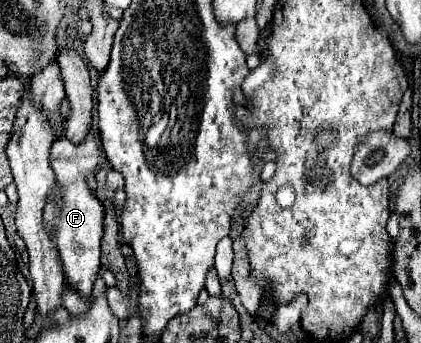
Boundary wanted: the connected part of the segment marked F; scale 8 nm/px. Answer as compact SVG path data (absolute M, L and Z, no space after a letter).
M89 133L87 141L75 145L67 137L59 137L51 145L49 161L57 177L57 191L61 195L61 203L49 201L45 207L45 223L51 229L51 237L59 249L59 257L63 263L63 271L67 277L67 283L73 285L81 297L89 297L93 283L97 279L97 273L101 269L99 265L99 243L103 235L103 205L97 201L97 197L91 193L87 185L87 175L95 171L95 165L99 163L99 143L95 141L95 135Z

